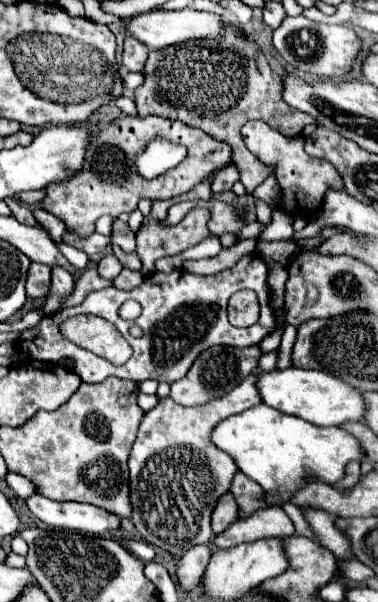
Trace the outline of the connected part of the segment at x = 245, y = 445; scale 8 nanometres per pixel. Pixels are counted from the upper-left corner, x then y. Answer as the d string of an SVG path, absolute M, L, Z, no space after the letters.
M256 404L240 414L232 414L212 428L212 444L232 456L236 466L266 492L276 492L284 500L306 478L314 476L328 484L344 478L344 468L350 460L362 458L362 448L354 436L342 428L320 428L302 418L282 414L266 404Z

